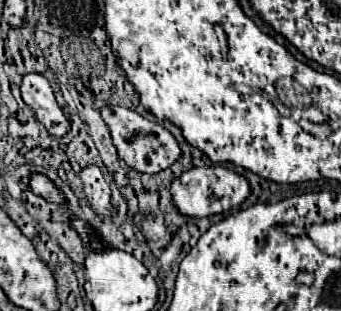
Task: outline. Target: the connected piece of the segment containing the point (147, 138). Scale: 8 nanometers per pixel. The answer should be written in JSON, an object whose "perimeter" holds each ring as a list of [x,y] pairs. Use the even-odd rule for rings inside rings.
{"perimeter":[[[104,107],[102,109],[102,119],[110,131],[112,143],[120,155],[120,159],[130,167],[136,169],[140,173],[158,173],[162,167],[172,165],[178,157],[180,157],[180,147],[176,143],[176,139],[172,137],[170,131],[166,131],[162,125],[158,125],[156,121],[148,121],[146,117],[130,111],[130,109],[122,109],[122,107]]]}

